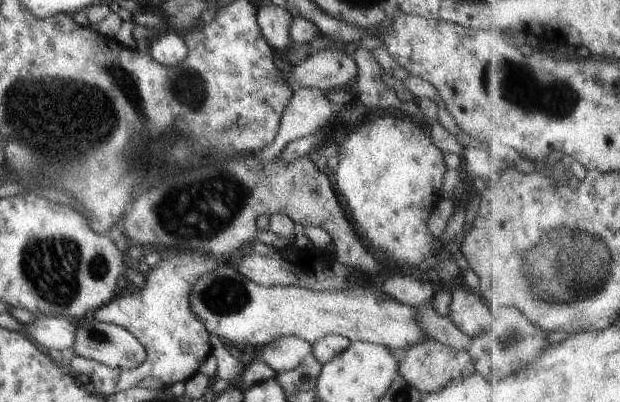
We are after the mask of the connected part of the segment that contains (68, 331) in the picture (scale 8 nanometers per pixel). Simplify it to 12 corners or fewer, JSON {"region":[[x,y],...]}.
{"region":[[35,316],[27,333],[48,351],[72,349],[77,323]]}

